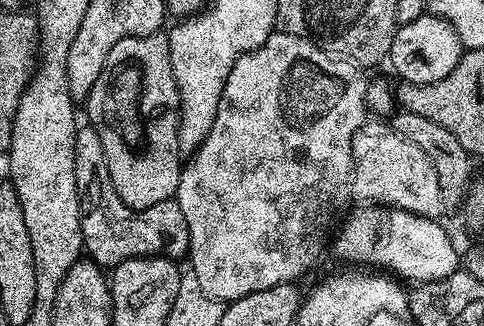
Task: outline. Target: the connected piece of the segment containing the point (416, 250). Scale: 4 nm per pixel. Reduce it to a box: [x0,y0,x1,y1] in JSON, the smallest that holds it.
[335,206,461,281]

